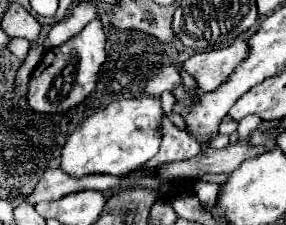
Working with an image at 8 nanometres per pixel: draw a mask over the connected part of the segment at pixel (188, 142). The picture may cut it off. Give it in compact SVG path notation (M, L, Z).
M166 117L162 119L162 145L160 151L156 153L156 159L148 161L148 165L144 165L142 169L152 169L158 167L166 161L178 161L178 159L190 159L200 155L200 145L194 137L190 137L188 131L182 131L178 127L174 127Z

